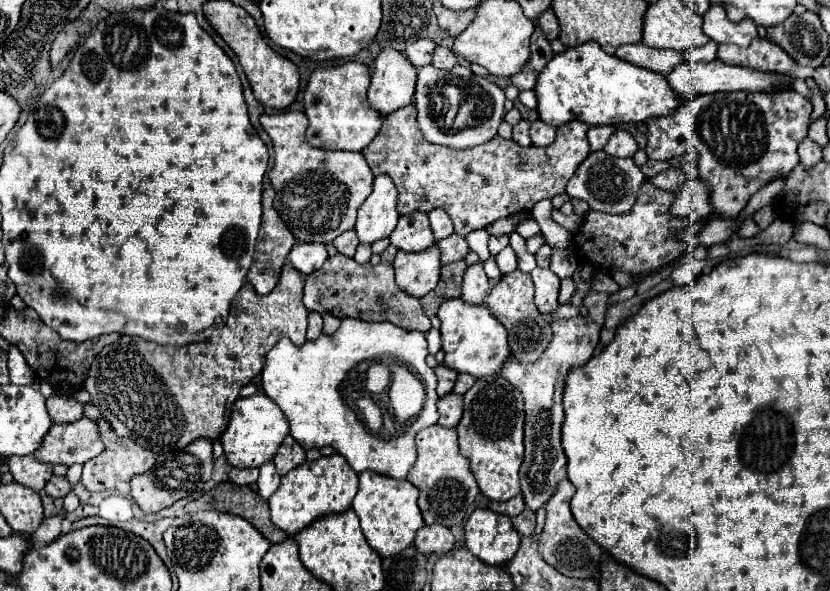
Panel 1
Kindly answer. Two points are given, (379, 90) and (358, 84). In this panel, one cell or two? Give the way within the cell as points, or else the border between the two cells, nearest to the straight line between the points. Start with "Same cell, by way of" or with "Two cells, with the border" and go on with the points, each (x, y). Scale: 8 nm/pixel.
Two cells, with the border (370, 68), (371, 80), (367, 91), (367, 99), (369, 105), (374, 110), (376, 110), (376, 112), (379, 112), (383, 117)

